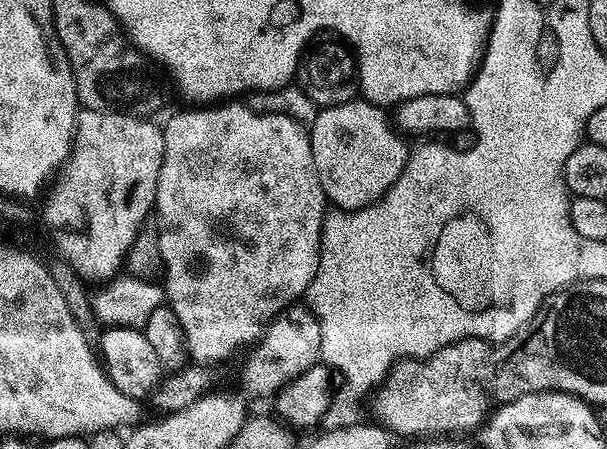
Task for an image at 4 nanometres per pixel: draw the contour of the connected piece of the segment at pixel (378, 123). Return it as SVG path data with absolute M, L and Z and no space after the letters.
M363 98L321 107L308 133L321 187L327 201L341 210L359 210L378 201L399 178L410 156L387 113Z

